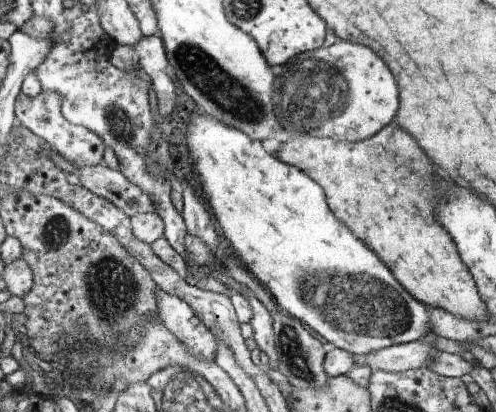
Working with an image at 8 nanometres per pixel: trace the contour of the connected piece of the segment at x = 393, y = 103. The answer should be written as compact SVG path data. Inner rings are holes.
M338 39L329 47L319 47L306 53L298 54L282 67L274 69L274 86L271 104L276 112L277 122L291 137L316 136L332 138L339 142L356 143L374 137L397 117L400 109L400 89L394 81L390 69L384 61L360 44L345 42Z

